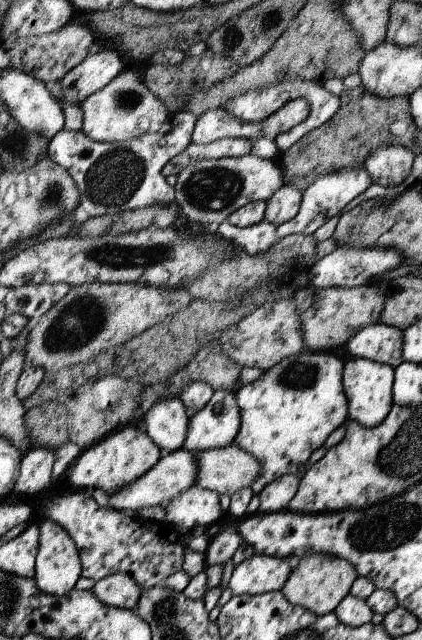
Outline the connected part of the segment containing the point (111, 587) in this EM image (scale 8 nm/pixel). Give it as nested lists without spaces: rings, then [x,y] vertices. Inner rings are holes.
[[[113,574],[96,582],[91,590],[105,605],[124,610],[136,610],[142,589],[127,574]]]

